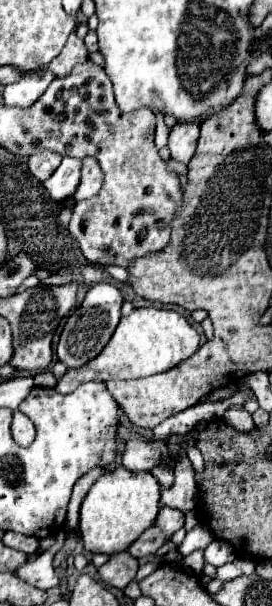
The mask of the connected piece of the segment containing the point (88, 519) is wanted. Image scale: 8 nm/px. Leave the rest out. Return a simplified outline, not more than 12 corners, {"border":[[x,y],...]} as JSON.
{"border":[[104,472],[80,508],[84,548],[116,554],[150,526],[162,486]]}

